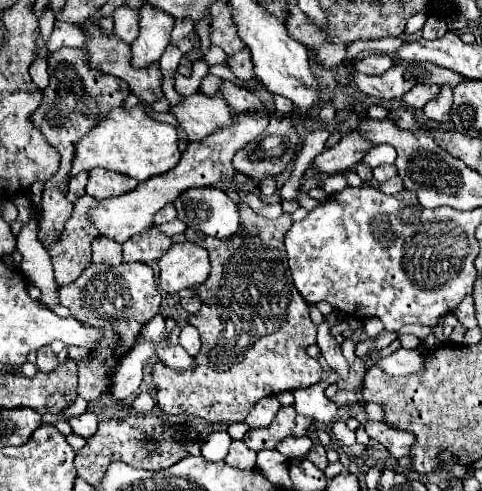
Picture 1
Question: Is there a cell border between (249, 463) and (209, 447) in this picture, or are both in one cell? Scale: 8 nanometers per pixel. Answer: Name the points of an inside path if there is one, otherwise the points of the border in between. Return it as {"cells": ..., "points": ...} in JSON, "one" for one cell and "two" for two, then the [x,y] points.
{"cells":"two","points":[[224,461],[224,459],[227,457],[229,448],[231,447],[231,444],[234,440]]}

